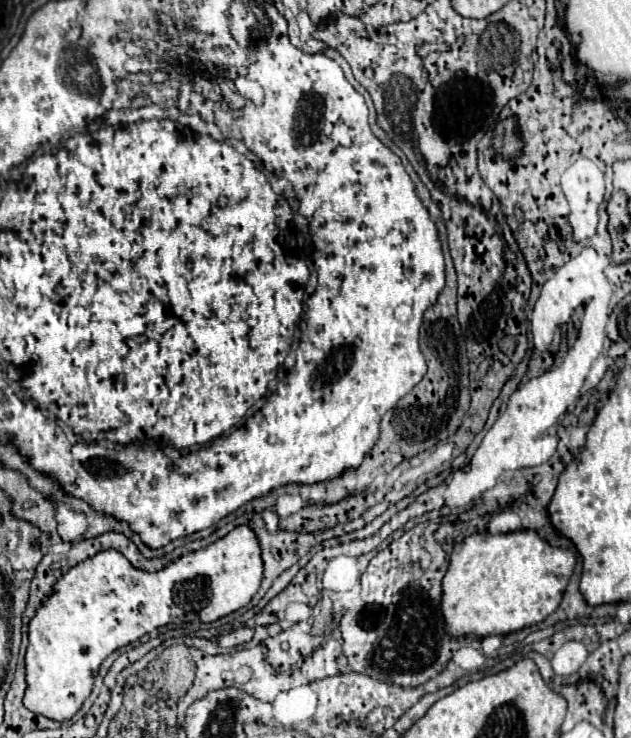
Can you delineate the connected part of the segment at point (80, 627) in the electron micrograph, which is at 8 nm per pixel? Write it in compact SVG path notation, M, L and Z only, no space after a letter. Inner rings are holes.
M248 525L236 527L226 537L214 541L212 545L200 551L178 557L174 563L166 565L160 571L136 569L116 549L100 551L94 557L78 563L54 585L52 595L40 605L36 617L30 621L30 635L28 635L30 645L26 649L26 683L28 683L24 695L26 709L54 721L72 719L80 711L82 703L88 699L94 685L94 677L98 675L102 661L110 653L114 653L124 645L130 645L132 641L138 641L156 627L168 623L192 621L194 617L200 617L200 621L210 623L248 605L252 595L260 587L262 571L264 565L262 565L258 535ZM206 583L210 583L208 585L210 593L198 597L196 595L198 587L206 587Z

